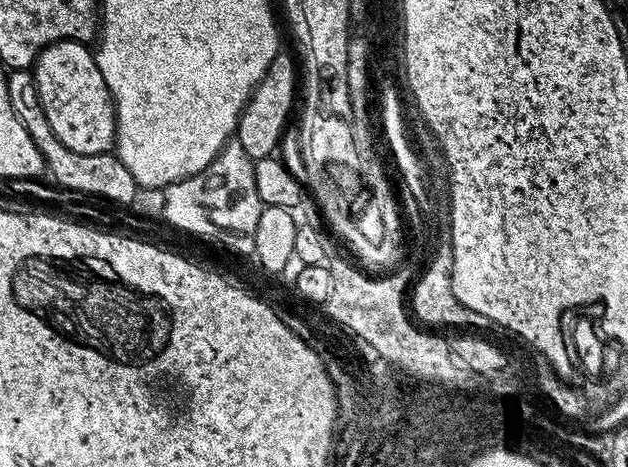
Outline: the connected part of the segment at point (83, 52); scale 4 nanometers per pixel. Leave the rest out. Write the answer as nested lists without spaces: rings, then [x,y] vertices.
[[[53,42],[38,55],[37,63],[32,70],[32,78],[38,88],[39,103],[48,107],[50,131],[72,152],[77,154],[105,154],[115,149],[118,112],[114,108],[114,96],[109,87],[106,86],[104,76],[100,72],[95,51],[87,43]]]

